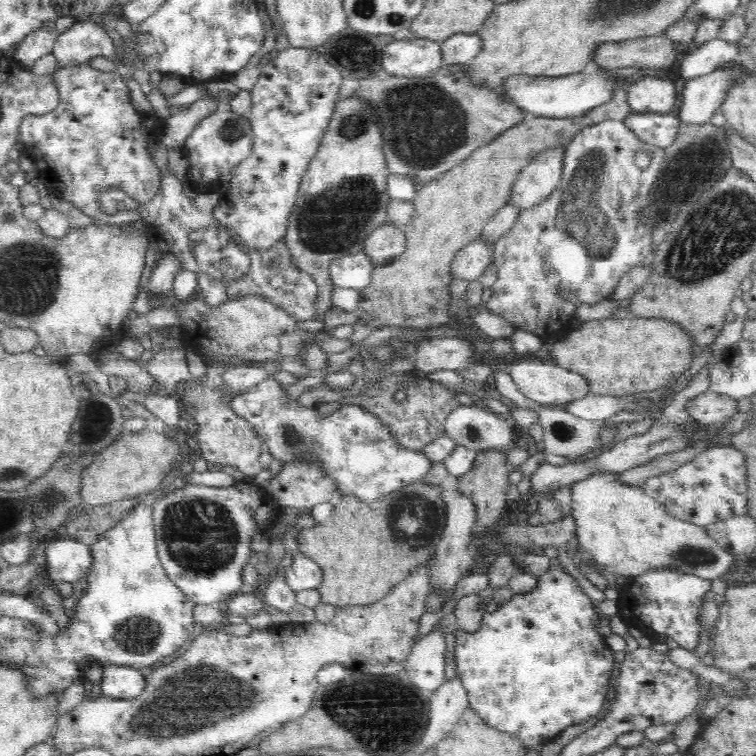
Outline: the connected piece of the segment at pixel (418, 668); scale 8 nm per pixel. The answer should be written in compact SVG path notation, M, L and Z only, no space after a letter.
M433 628L414 641L406 659L406 678L424 692L434 693L445 681L446 640L440 628Z

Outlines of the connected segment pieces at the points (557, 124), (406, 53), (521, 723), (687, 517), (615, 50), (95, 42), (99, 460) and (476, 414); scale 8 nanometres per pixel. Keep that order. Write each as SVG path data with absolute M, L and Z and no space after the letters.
M624 88L614 90L614 94L608 102L573 117L548 118L527 113L522 122L504 130L486 146L478 147L470 158L466 158L456 168L444 172L442 176L428 182L426 186L421 185L412 200L416 212L404 228L407 240L406 250L391 263L380 265L374 269L370 284L359 289L359 303L352 311L354 316L342 316L342 324L348 324L348 318L350 318L350 324L374 328L379 326L412 326L412 328L430 329L430 326L448 323L450 316L452 316L448 304L456 302L456 299L460 300L460 298L450 297L450 282L452 282L450 264L456 253L464 245L480 236L489 218L509 202L508 198L512 192L512 186L514 186L521 169L530 164L540 151L554 145L567 145L576 134L587 126L608 119L622 121L632 113Z
M426 38L394 40L382 57L381 66L394 77L426 77L443 66L441 43Z
M552 566L537 580L534 590L513 594L496 610L488 609L475 633L454 631L454 662L466 688L469 707L488 725L516 735L526 748L548 743L568 726L604 711L612 694L620 655L606 645L605 636L596 629L600 614L595 607L592 597L584 593L570 573Z
M729 443L710 447L679 468L646 480L640 488L648 496L662 503L673 517L698 526L705 527L710 523L727 519L729 516L746 515L747 467L745 455Z
M664 34L635 39L605 42L592 56L603 70L614 71L636 67L646 72L660 72L660 66L672 66L676 61L676 44Z
M92 21L75 22L54 43L52 54L61 67L89 64L96 56L115 56L116 46L104 24Z
M142 430L140 434L122 433L102 454L95 456L92 464L83 471L82 505L98 506L122 499L134 499L139 494L156 490L175 468L174 462L187 458L188 450L182 442L177 444L166 434Z
M458 406L445 422L444 433L458 446L482 453L502 451L514 446L514 429L504 417L487 412L478 406Z

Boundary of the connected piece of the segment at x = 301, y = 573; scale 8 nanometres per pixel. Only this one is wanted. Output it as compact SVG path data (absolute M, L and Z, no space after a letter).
M301 553L294 555L293 560L292 564L286 568L285 576L282 576L290 588L298 592L316 589L322 584L324 571L316 561Z

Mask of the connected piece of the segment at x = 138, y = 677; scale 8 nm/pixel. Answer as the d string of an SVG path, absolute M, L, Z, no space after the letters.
M110 665L103 667L100 690L104 697L138 697L145 688L144 670L133 666Z

